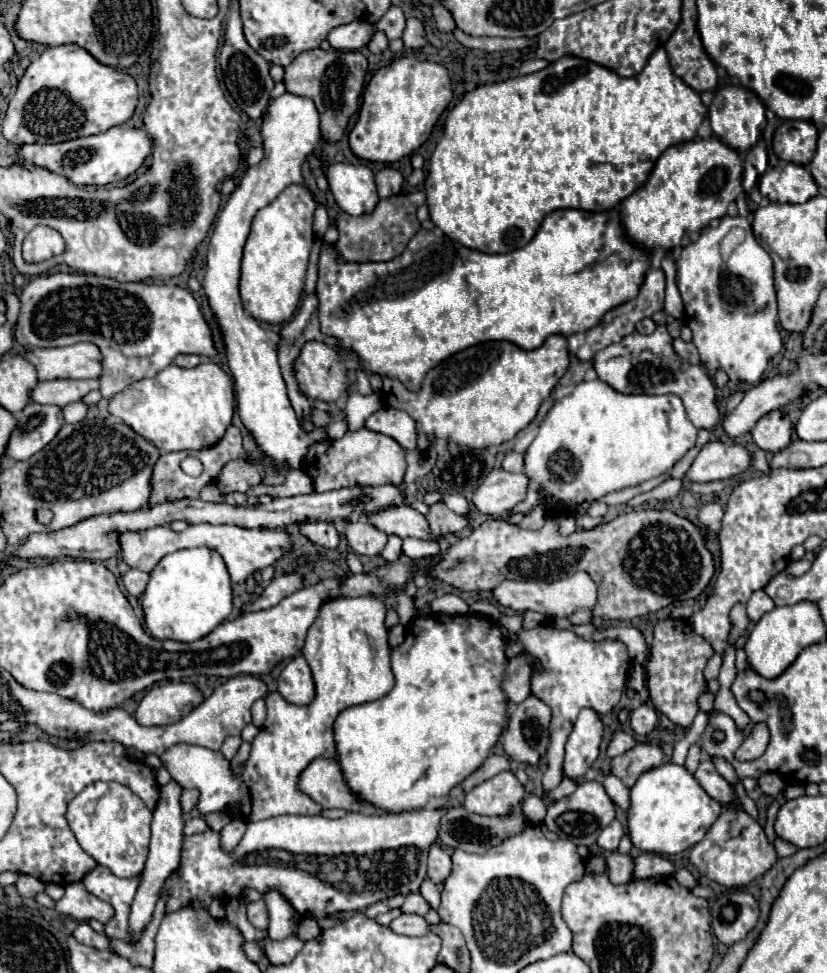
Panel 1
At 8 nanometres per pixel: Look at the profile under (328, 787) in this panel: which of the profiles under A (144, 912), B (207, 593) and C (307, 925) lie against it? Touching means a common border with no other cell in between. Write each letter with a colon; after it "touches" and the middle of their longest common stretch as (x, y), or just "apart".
A: apart
B: apart
C: apart

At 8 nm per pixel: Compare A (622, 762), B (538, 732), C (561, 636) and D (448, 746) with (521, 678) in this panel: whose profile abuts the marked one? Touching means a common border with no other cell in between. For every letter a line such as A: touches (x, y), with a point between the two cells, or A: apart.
A: apart
B: touches (521, 701)
C: touches (534, 673)
D: touches (502, 683)

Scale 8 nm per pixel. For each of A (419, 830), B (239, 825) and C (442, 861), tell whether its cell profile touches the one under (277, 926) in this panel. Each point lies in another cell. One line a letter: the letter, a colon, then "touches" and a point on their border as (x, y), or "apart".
A: touches (284, 898)
B: apart
C: apart

